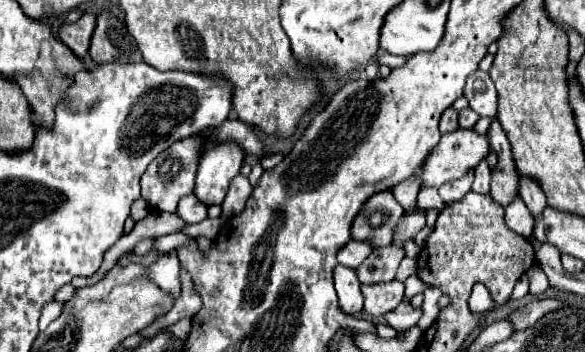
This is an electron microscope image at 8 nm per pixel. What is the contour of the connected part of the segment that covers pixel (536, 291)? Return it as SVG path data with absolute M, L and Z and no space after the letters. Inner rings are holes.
M529 269L529 273L527 273L527 277L529 277L529 283L531 283L531 287L529 287L529 293L531 295L535 295L535 297L541 297L541 295L545 295L545 291L549 289L549 281L547 281L547 275L541 271L541 269Z

